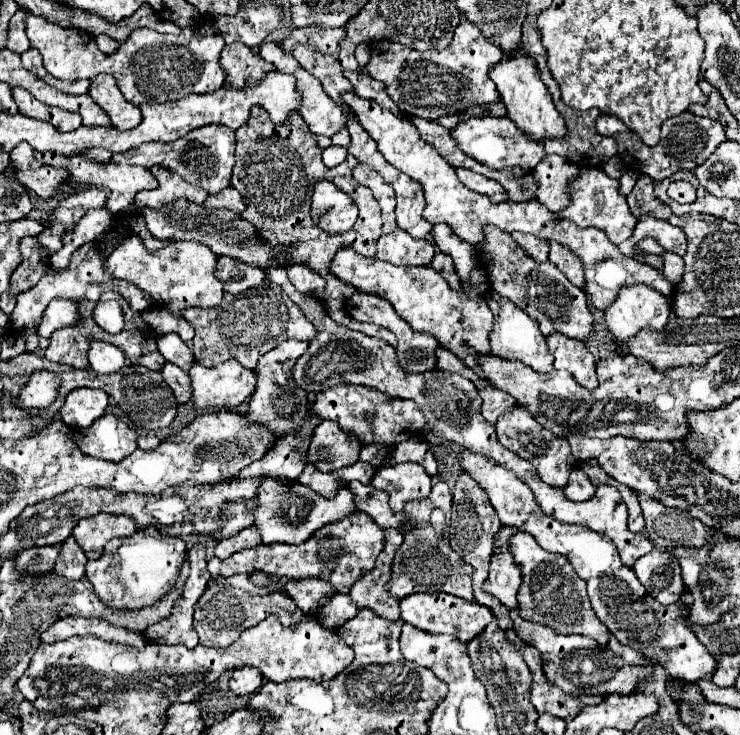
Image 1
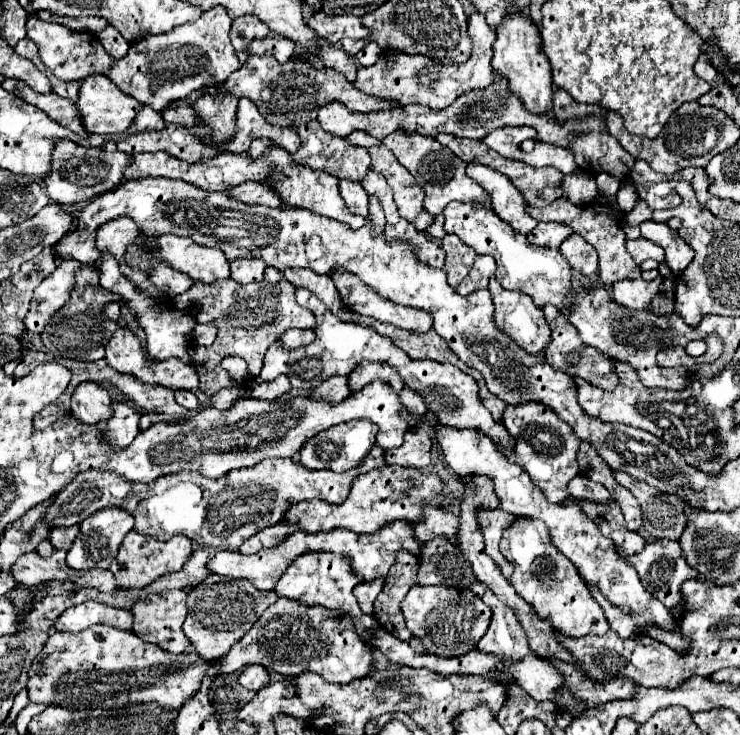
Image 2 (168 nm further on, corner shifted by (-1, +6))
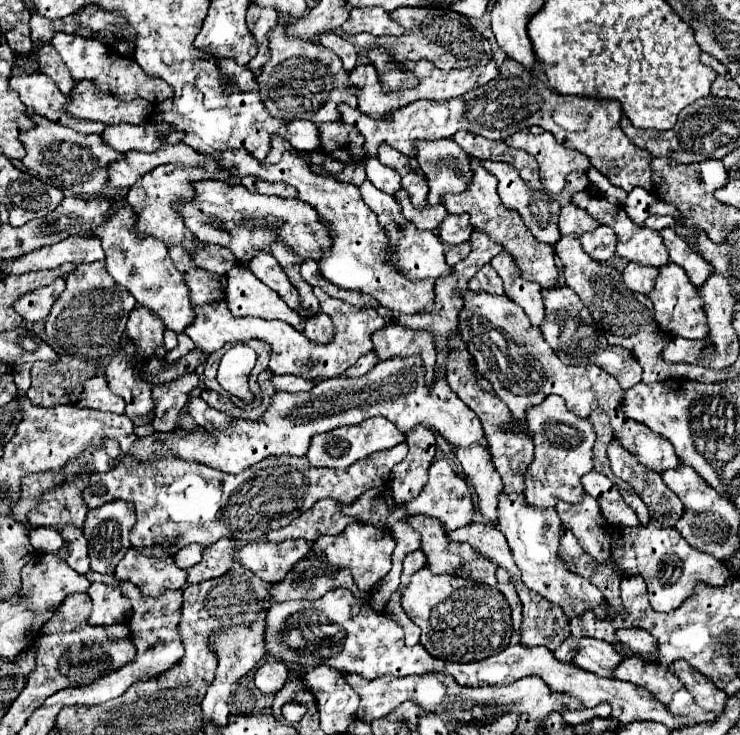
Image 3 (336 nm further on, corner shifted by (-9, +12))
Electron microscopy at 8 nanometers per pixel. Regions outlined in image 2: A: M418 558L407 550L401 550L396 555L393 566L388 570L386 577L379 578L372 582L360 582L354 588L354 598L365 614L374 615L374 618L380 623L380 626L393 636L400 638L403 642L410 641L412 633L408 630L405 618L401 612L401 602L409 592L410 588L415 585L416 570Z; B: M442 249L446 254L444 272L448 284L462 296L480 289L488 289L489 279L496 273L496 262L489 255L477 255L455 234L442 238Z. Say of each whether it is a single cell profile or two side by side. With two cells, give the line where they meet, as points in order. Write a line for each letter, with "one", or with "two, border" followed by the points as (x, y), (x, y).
A: two, border (384, 578), (381, 588), (373, 600), (374, 614)
B: two, border (477, 255), (467, 273), (455, 288)

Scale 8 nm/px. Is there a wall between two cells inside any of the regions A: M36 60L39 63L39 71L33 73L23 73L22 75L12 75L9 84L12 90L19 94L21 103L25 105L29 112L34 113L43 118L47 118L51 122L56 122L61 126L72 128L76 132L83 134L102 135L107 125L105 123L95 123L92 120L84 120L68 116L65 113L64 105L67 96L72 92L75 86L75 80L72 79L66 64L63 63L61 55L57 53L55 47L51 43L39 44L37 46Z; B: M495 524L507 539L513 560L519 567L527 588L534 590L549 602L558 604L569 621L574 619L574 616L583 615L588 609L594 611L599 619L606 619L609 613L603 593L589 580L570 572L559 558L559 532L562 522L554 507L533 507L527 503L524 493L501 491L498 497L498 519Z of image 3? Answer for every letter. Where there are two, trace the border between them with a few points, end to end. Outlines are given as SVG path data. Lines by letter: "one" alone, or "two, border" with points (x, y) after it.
A: two, border (39, 71), (48, 75), (66, 97)
B: one

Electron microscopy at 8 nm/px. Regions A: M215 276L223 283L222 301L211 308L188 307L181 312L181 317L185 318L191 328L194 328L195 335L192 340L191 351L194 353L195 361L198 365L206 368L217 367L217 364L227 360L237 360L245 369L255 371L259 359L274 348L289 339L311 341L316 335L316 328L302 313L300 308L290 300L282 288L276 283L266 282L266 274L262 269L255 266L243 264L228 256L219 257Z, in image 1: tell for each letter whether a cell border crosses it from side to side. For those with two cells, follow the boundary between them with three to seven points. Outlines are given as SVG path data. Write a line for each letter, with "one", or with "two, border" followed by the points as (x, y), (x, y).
A: two, border (265, 282), (263, 281), (246, 291), (237, 293), (225, 291)

